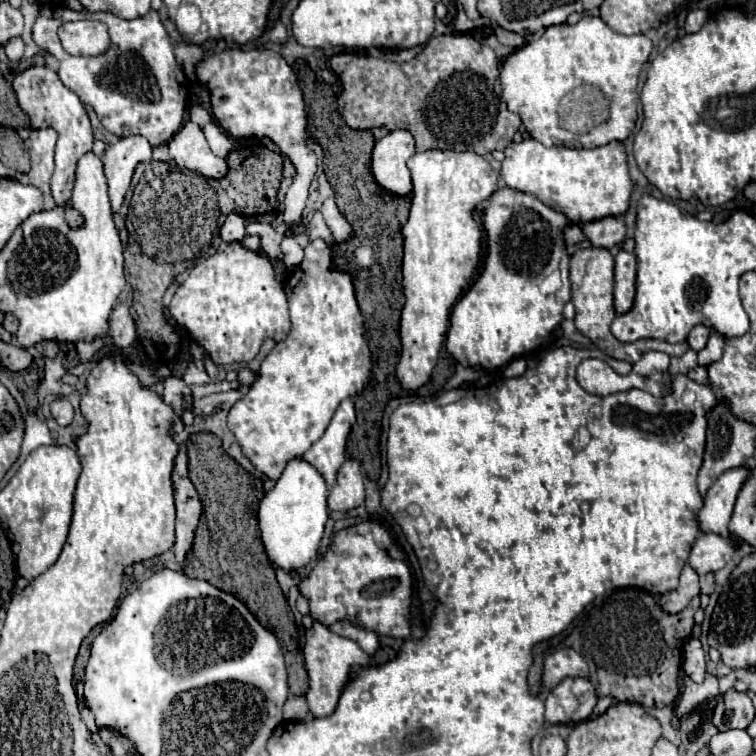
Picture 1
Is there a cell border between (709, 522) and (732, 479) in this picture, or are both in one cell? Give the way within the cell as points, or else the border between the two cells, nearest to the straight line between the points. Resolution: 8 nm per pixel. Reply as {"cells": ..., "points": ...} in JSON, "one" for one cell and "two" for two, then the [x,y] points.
{"cells":"one","points":[[726,511]]}

